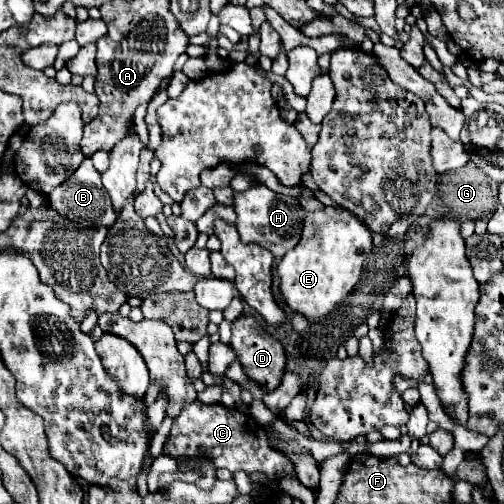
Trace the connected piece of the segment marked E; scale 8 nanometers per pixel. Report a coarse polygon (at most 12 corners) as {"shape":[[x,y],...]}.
{"shape":[[348,210],[304,216],[278,264],[286,304],[324,318],[358,284],[372,232]]}

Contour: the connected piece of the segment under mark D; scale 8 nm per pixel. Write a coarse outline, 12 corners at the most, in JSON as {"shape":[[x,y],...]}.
{"shape":[[252,318],[232,324],[244,374],[266,392],[282,382],[282,344]]}

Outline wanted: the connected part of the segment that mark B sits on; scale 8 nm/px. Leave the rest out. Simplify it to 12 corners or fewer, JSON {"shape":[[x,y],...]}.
{"shape":[[90,158],[48,206],[82,228],[110,228],[116,210]]}

